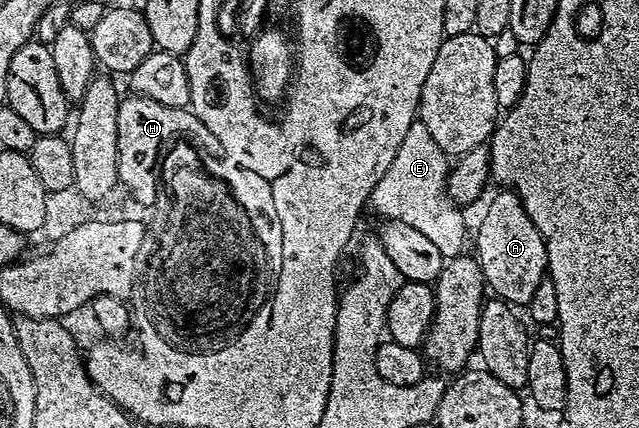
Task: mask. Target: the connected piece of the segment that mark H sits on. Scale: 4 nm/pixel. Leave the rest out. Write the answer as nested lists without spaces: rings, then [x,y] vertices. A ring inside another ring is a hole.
[[[128,93],[123,96],[120,100],[120,104],[118,105],[118,173],[116,174],[116,178],[118,180],[119,186],[121,188],[125,187],[126,190],[132,194],[132,199],[136,203],[141,203],[142,206],[151,208],[153,204],[156,202],[156,187],[158,191],[158,184],[162,179],[162,168],[164,166],[164,157],[168,154],[168,151],[171,150],[173,146],[181,141],[187,141],[192,145],[201,145],[200,143],[209,143],[213,142],[212,134],[208,132],[206,129],[206,125],[202,125],[202,121],[197,117],[197,115],[192,114],[191,110],[181,109],[179,107],[171,107],[170,105],[162,105],[158,101],[154,101],[150,97],[146,97],[145,95],[138,95],[135,93]]]

